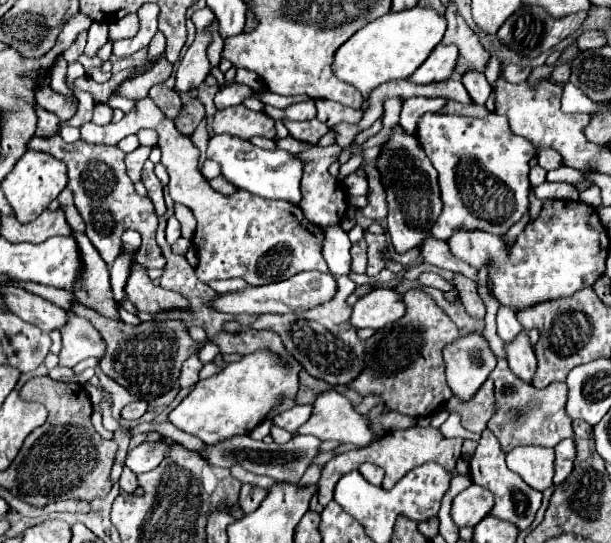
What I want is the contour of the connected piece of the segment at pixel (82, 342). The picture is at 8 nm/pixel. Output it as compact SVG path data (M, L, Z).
M70 312L70 322L60 330L60 334L64 344L62 352L58 354L60 366L72 368L86 358L96 358L100 362L106 354L106 346L102 344L102 336L98 334L98 330L74 312Z

